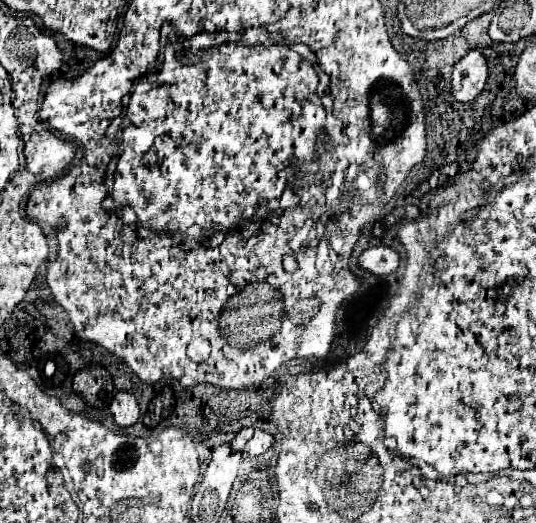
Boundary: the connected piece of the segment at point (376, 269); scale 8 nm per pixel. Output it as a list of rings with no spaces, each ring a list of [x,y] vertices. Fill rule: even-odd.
[[[385,245],[365,249],[359,257],[359,265],[375,275],[389,275],[397,271],[399,261],[401,261],[399,253],[393,247],[385,247]]]

